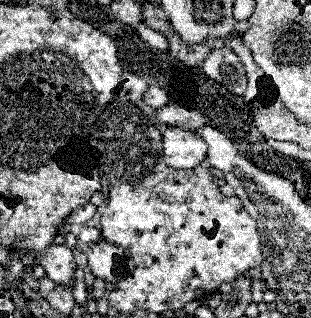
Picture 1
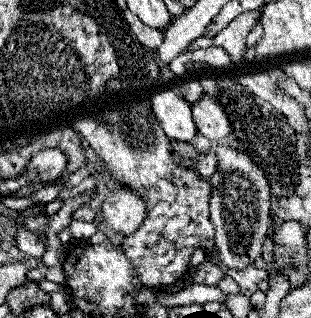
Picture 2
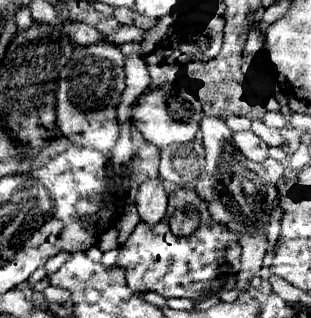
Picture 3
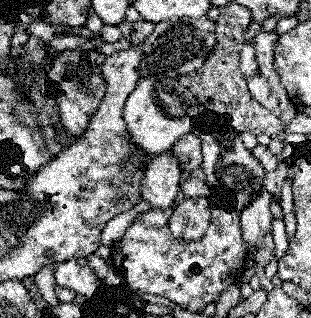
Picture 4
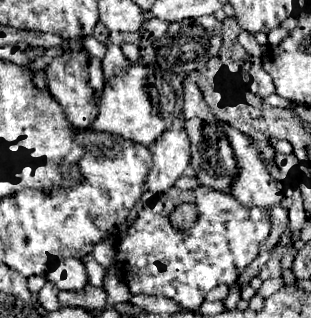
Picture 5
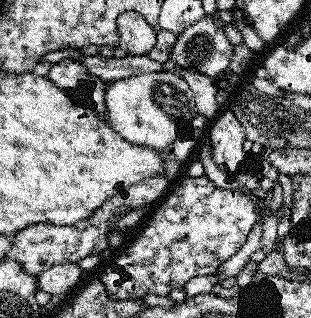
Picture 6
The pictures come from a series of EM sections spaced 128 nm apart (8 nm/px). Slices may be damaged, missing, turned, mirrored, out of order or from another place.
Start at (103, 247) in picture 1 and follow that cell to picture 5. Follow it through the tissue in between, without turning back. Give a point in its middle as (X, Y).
(170, 155)

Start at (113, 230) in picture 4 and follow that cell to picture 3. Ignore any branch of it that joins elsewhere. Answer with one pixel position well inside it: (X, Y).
(109, 242)

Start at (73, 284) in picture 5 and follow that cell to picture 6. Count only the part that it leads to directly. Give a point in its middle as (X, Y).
(66, 277)

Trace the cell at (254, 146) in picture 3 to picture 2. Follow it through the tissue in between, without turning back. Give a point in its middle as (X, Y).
(208, 118)

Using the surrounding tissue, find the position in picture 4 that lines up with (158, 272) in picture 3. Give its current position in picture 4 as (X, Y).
(155, 274)

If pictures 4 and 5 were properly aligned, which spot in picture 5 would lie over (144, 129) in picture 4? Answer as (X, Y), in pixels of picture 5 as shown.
(142, 129)

